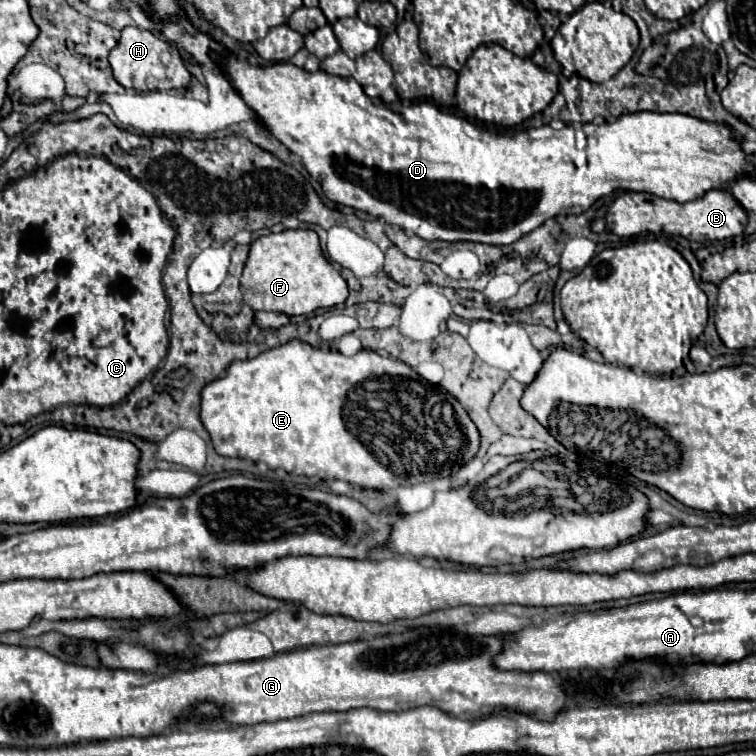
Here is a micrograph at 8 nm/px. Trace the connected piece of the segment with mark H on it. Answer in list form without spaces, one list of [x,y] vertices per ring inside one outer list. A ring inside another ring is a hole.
[[[125,27],[121,31],[121,39],[109,53],[109,63],[113,69],[113,77],[125,87],[135,91],[163,91],[163,89],[185,89],[191,81],[191,75],[181,59],[179,49],[153,35],[147,29],[139,27]]]

